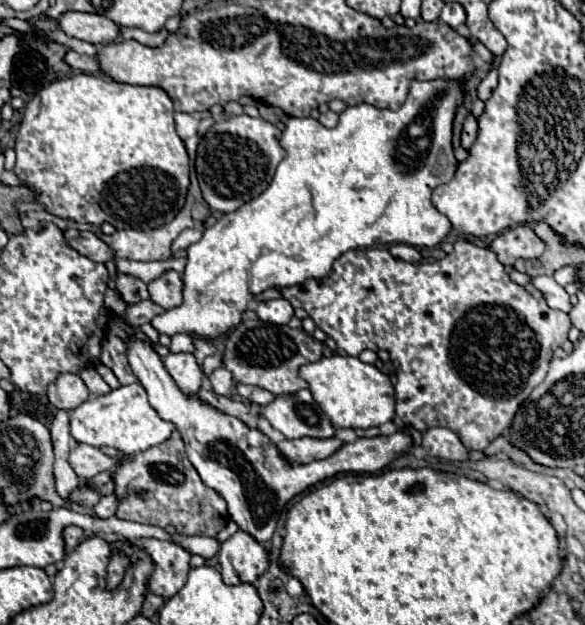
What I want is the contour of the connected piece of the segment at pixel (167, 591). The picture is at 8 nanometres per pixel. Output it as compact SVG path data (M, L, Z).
M126 539L136 549L142 549L154 561L154 571L148 577L146 591L160 595L164 599L174 597L178 589L186 583L188 577L188 561L190 553L170 541L158 539Z

